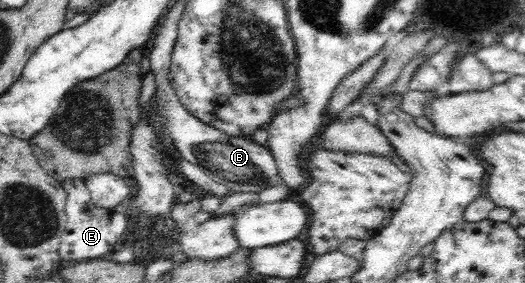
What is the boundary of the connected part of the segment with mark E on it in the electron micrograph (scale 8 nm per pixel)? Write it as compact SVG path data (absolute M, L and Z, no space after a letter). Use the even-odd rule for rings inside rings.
M71 178L63 180L62 187L68 192L66 199L66 229L61 235L58 253L64 263L89 261L108 256L120 246L121 239L127 229L127 214L115 212L109 216L105 209L97 208L90 199L90 190L85 186L84 179Z

